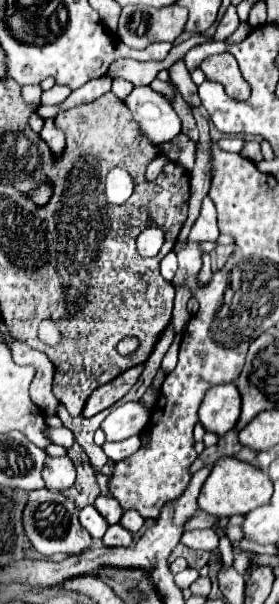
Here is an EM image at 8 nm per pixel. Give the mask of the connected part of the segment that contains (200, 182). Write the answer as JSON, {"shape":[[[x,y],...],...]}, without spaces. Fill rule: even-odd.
{"shape":[[[192,108],[194,112],[194,118],[198,122],[198,130],[200,130],[200,142],[198,142],[198,154],[196,154],[196,164],[190,172],[190,190],[192,190],[192,196],[190,196],[190,212],[188,212],[188,220],[184,222],[184,228],[178,236],[180,242],[186,242],[188,234],[190,234],[190,228],[194,226],[198,214],[200,214],[200,206],[202,206],[202,200],[204,196],[208,194],[208,188],[210,188],[210,136],[208,136],[208,120],[198,112],[198,108]]]}

